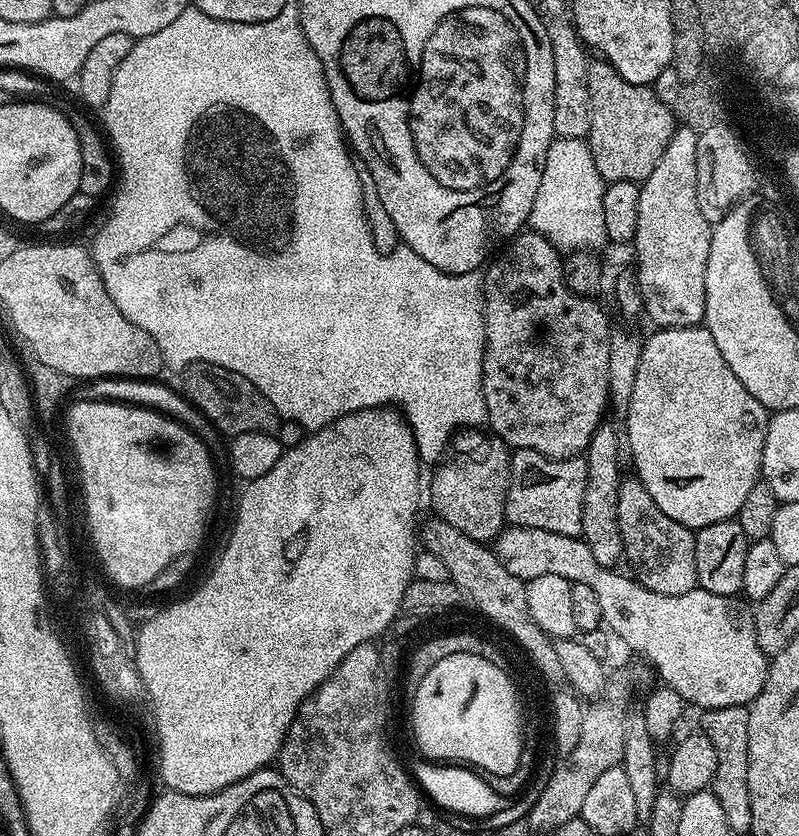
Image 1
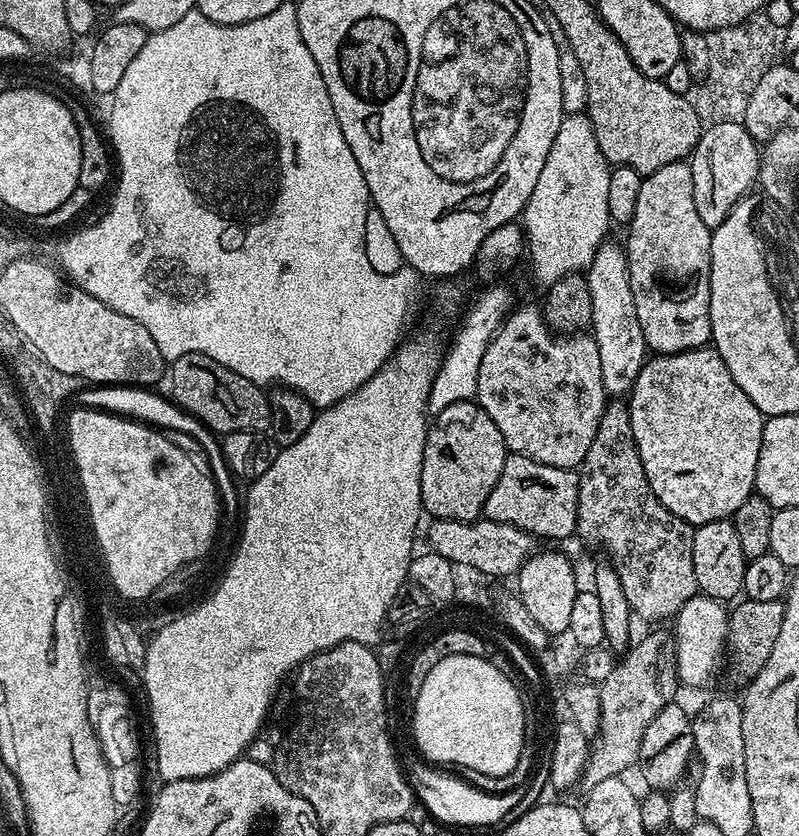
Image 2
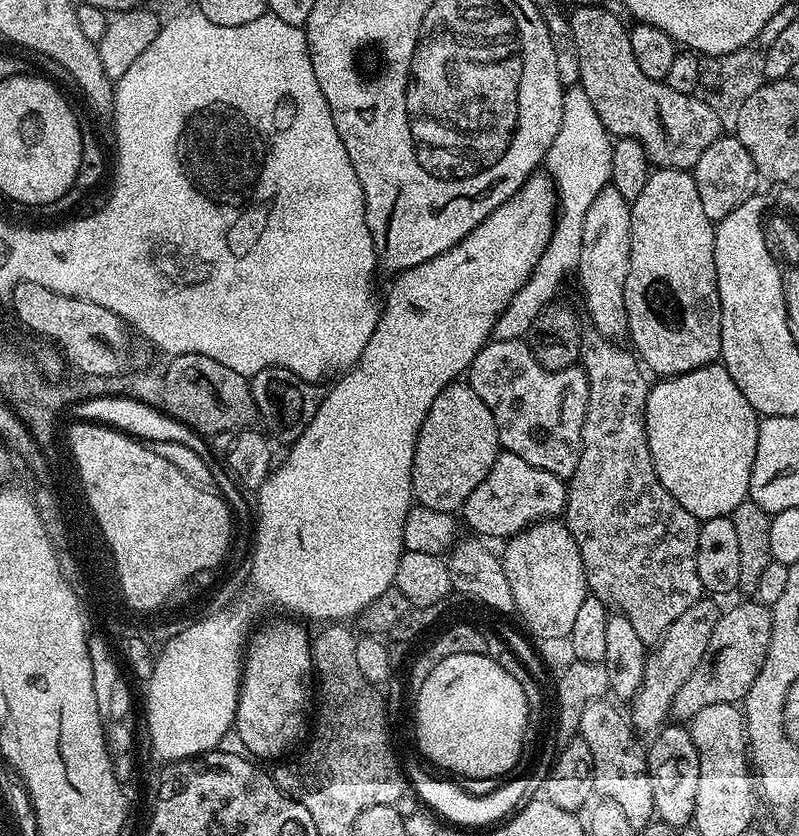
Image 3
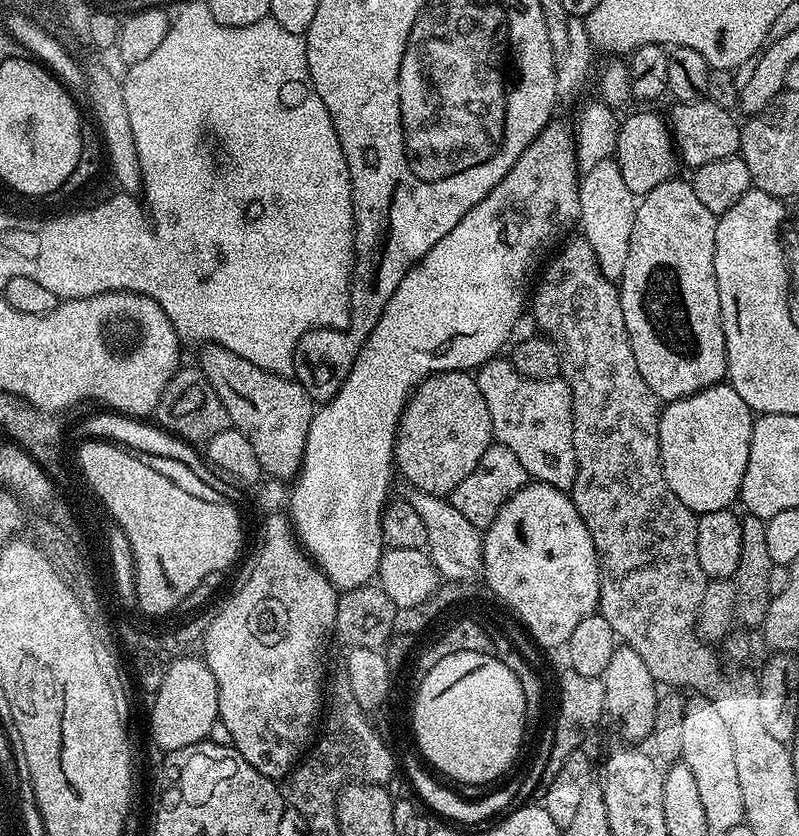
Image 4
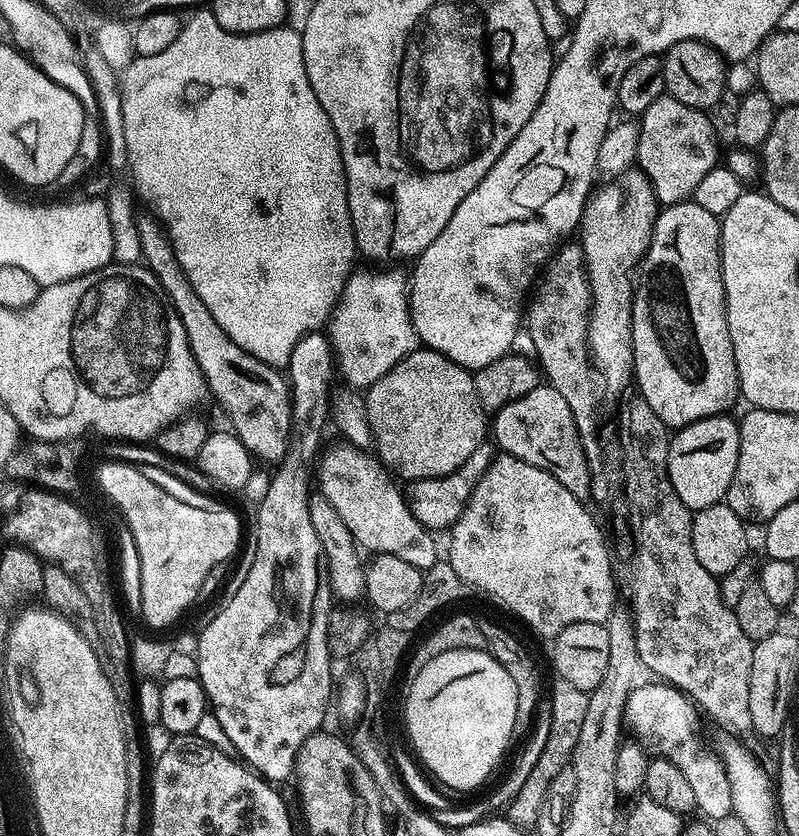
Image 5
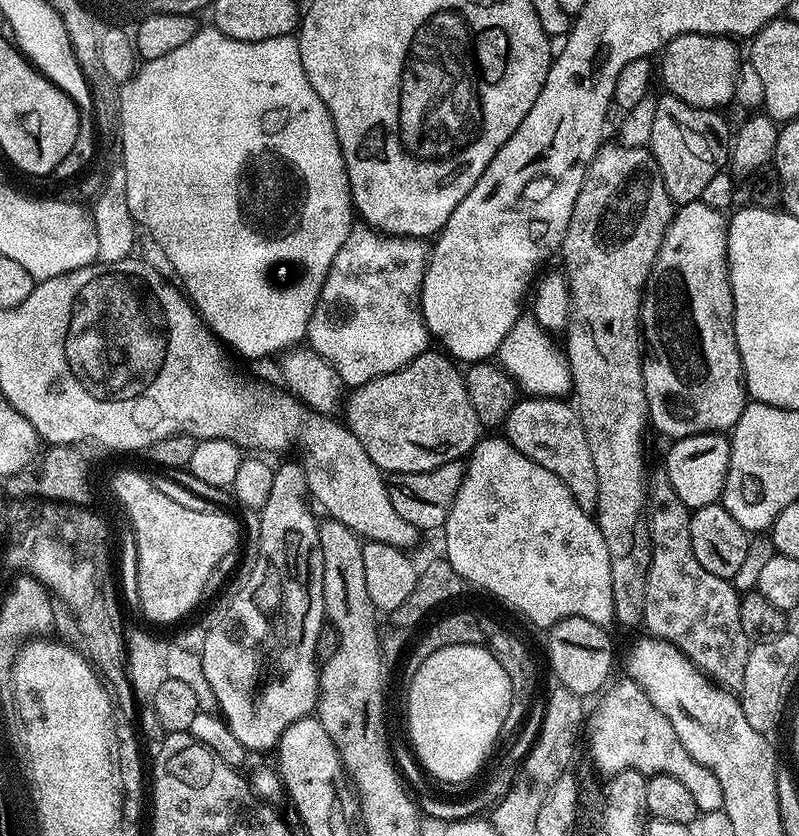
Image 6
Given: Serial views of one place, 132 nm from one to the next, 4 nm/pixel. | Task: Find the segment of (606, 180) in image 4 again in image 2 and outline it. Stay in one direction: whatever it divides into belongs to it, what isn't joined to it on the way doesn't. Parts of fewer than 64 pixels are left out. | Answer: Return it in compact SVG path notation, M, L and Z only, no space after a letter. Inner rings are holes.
M605 241L596 251L591 264L585 271L591 300L591 333L598 346L602 363L604 391L611 397L627 395L644 367L648 354L641 323L634 307L633 291L630 290L628 257L620 245Z

